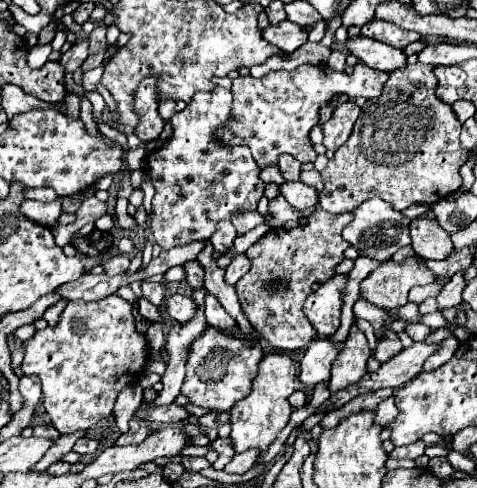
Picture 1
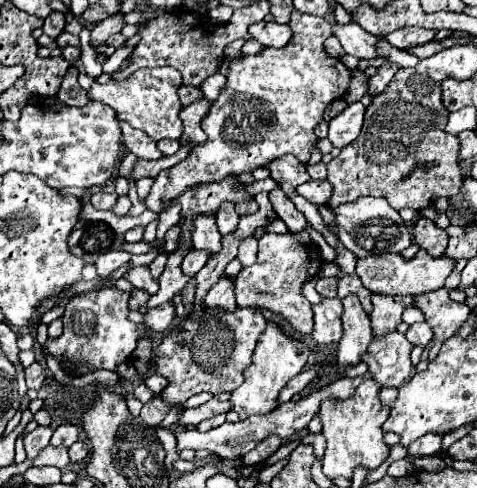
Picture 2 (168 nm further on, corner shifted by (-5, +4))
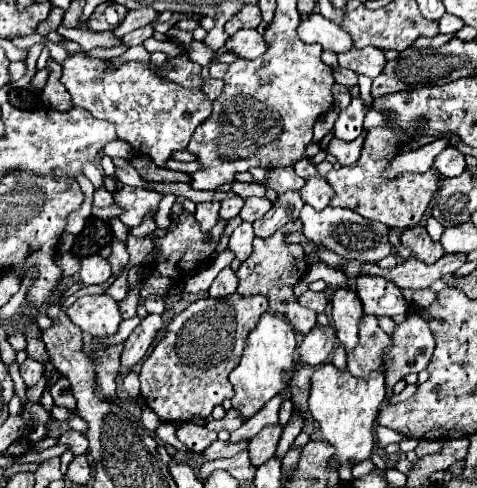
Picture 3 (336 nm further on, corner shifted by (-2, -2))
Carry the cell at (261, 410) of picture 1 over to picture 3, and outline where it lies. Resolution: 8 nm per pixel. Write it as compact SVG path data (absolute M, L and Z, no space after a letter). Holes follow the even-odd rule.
M270 312L262 314L258 326L250 332L242 360L236 370L230 372L230 382L236 390L232 398L232 406L244 416L244 420L252 418L272 396L288 388L288 382L284 380L284 372L292 372L294 362L294 348L296 348L296 332L294 328Z

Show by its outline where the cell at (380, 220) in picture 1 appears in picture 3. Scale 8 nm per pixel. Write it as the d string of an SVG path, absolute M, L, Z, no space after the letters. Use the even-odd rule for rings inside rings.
M304 206L300 212L300 220L304 224L302 234L308 236L308 240L330 248L332 252L344 258L362 260L362 262L380 262L392 252L392 244L388 240L388 226L376 220L368 220L348 208L326 206L324 210L316 212L312 206Z

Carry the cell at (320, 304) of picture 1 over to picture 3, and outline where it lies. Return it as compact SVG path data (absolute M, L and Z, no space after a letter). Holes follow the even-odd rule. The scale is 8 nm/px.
M332 324L314 326L312 332L306 334L300 344L298 360L312 364L312 366L324 364L334 348L336 348L336 328L332 328Z

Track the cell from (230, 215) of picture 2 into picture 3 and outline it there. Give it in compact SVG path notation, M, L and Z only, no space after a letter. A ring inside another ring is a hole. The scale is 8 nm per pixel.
M240 196L224 200L224 202L222 202L222 208L220 208L220 218L222 218L222 220L230 220L230 218L238 216L242 204L244 204L244 200L242 200Z

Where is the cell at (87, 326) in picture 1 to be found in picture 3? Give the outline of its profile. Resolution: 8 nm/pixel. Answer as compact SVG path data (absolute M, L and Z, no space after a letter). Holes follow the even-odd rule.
M108 294L82 296L68 308L66 314L78 328L82 328L82 332L94 338L114 336L122 322L118 302Z

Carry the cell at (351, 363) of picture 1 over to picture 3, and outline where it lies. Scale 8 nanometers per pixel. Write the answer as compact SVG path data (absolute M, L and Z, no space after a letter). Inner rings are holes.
M340 288L332 294L332 320L338 330L338 342L346 352L352 352L358 342L358 324L362 312L362 304L354 290Z

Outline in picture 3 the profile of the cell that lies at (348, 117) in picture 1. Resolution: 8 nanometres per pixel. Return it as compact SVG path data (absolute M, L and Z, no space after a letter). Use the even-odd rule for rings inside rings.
M364 130L362 134L352 140L352 142L346 142L346 140L340 140L340 138L332 138L330 144L328 144L328 152L332 156L336 156L336 160L344 166L344 164L354 164L360 156L360 150L362 150L362 142L364 142Z

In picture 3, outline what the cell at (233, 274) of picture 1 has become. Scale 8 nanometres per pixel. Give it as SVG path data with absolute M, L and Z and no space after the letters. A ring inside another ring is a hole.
M242 222L230 236L230 244L228 248L236 254L236 258L240 262L244 262L250 252L252 252L252 240L254 240L254 230L252 230L252 224L250 222Z

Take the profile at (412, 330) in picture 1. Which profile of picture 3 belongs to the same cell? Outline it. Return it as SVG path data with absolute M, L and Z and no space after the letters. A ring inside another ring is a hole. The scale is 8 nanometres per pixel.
M408 314L406 322L392 332L394 346L386 352L386 386L392 388L410 372L420 372L428 366L434 352L434 336L428 324L418 314Z

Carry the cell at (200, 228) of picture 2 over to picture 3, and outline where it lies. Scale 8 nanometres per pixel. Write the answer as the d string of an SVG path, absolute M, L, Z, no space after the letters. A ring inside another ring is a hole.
M204 202L204 204L198 204L198 206L196 206L194 218L198 220L204 236L208 236L208 232L216 226L218 210L220 210L220 202Z

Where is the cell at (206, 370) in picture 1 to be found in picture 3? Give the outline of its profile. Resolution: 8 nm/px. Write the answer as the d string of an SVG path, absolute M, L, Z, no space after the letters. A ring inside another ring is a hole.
M264 296L202 298L172 318L140 372L140 394L162 422L192 420L194 414L206 418L216 404L234 396L228 374L240 364L244 342L260 316L268 310Z

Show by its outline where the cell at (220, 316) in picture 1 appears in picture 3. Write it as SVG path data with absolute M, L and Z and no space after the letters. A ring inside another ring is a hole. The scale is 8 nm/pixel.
M228 266L228 268L224 268L224 270L216 276L216 280L212 282L208 294L210 294L212 298L224 298L224 296L234 294L234 292L236 292L236 286L238 286L236 272Z

